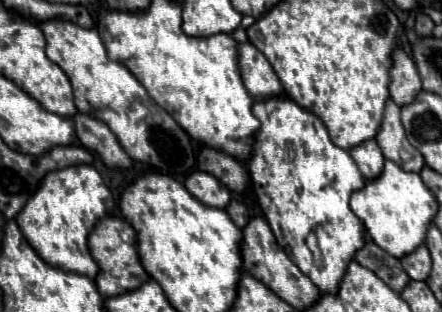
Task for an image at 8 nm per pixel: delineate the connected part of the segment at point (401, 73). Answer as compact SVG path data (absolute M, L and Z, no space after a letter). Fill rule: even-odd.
M397 50L393 54L393 82L391 82L391 98L397 106L407 106L415 100L415 96L421 92L421 78L417 74L417 68L413 66L413 60L405 50Z

